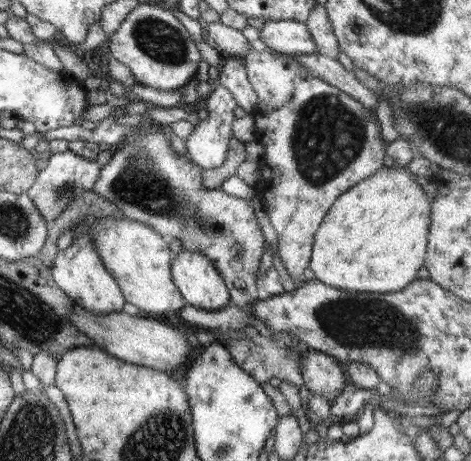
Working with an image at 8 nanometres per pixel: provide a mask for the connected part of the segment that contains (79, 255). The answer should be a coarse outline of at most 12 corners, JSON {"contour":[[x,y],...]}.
{"contour":[[93,217],[69,229],[53,279],[76,306],[121,312],[125,297],[90,237]]}

